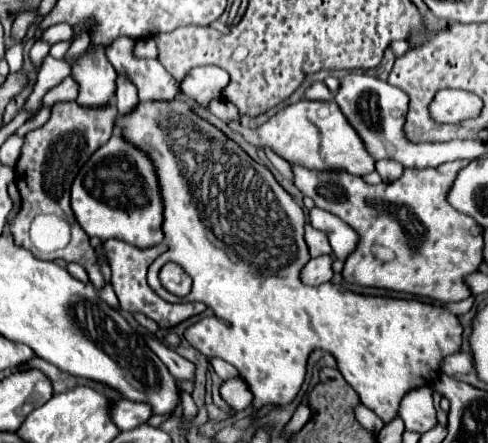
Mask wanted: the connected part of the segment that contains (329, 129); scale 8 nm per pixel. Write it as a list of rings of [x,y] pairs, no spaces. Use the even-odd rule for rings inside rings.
[[[301,99],[293,105],[287,105],[275,113],[259,129],[241,129],[243,137],[255,147],[271,147],[283,159],[299,161],[309,169],[317,171],[347,171],[351,175],[367,175],[375,171],[375,159],[365,149],[365,143],[357,131],[349,125],[335,101],[307,101]]]

